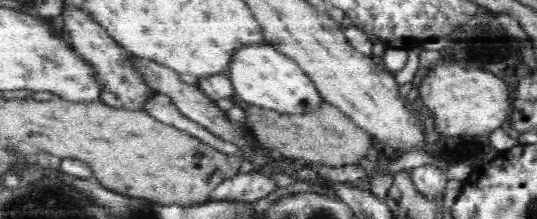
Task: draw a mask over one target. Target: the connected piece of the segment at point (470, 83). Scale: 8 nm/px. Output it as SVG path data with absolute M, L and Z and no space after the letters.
M441 65L433 69L419 87L419 97L425 107L435 115L435 131L442 137L486 135L503 127L507 117L509 95L505 83L492 72L465 69L459 65Z

